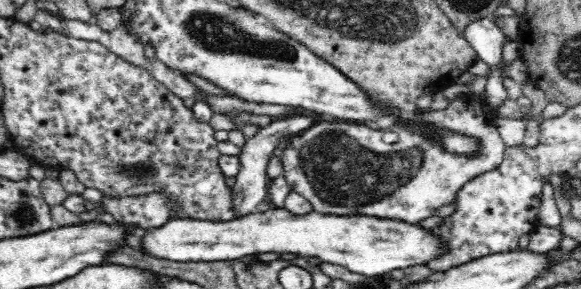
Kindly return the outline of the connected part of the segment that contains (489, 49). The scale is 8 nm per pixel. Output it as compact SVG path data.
M490 17L473 20L465 25L462 35L469 46L478 54L479 60L492 66L499 64L501 47L507 38L494 20Z

